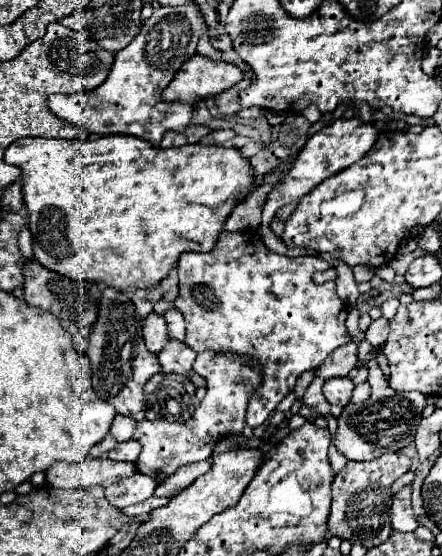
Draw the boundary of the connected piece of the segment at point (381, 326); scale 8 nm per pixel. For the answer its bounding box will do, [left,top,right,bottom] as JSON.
[366,318,390,346]

